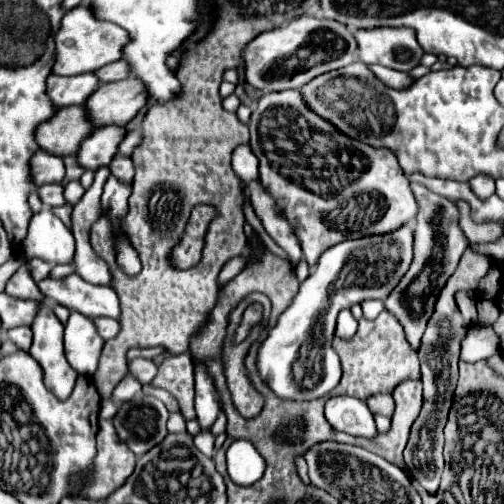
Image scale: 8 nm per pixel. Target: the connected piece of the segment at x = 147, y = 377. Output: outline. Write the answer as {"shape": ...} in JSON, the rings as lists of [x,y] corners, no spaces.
{"shape":[[[136,358],[132,362],[128,362],[128,372],[134,372],[138,376],[138,380],[142,380],[142,384],[148,384],[154,380],[158,368],[152,360],[146,358]]]}

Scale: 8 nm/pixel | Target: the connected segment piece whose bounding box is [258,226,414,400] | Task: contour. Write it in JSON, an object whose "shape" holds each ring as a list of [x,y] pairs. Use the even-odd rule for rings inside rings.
{"shape":[[[402,226],[394,232],[380,236],[366,236],[358,240],[344,240],[322,252],[310,276],[300,284],[300,292],[296,294],[290,308],[280,316],[278,324],[270,330],[268,338],[258,350],[258,370],[260,376],[268,382],[268,386],[280,396],[290,400],[314,400],[330,394],[340,382],[340,360],[332,348],[334,324],[340,310],[354,306],[356,302],[364,302],[370,298],[384,300],[392,292],[392,288],[400,282],[412,262],[414,248],[414,232],[408,226]]]}

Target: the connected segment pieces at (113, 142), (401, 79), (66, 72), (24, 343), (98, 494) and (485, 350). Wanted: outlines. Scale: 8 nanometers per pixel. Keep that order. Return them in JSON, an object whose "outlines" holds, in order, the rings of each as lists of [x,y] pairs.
{"outlines":[[[[118,126],[96,128],[94,134],[82,142],[76,154],[78,162],[86,170],[98,170],[100,166],[108,166],[110,160],[116,156],[124,136],[126,136],[126,128],[118,128]]],[[[370,66],[370,70],[372,70],[386,86],[390,86],[390,88],[394,88],[394,90],[404,90],[404,88],[408,88],[408,86],[414,82],[414,78],[410,78],[408,74],[398,72],[398,70],[390,70],[390,68],[386,68],[386,66]]],[[[80,4],[66,12],[62,18],[62,28],[56,34],[56,62],[52,72],[60,76],[74,76],[84,72],[96,72],[98,68],[112,64],[122,58],[122,48],[130,42],[124,28],[114,22],[98,20],[88,4]]],[[[30,326],[12,328],[12,330],[8,330],[8,336],[10,336],[10,340],[12,340],[20,350],[28,350],[30,344],[32,344],[32,330],[30,330]]],[[[100,420],[98,432],[98,456],[94,462],[94,478],[90,484],[84,484],[82,496],[100,500],[110,496],[120,488],[126,478],[134,472],[136,456],[118,440],[118,434],[110,420]]],[[[472,326],[462,342],[460,358],[464,362],[478,362],[500,352],[500,338],[490,326]]]]}

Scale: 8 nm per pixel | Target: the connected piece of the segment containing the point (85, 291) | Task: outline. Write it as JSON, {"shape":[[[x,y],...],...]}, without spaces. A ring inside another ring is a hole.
{"shape":[[[70,274],[68,278],[54,280],[46,278],[38,284],[40,292],[66,306],[68,310],[78,310],[90,318],[118,318],[120,316],[120,300],[118,294],[110,286],[96,286],[82,280],[78,274]]]}

